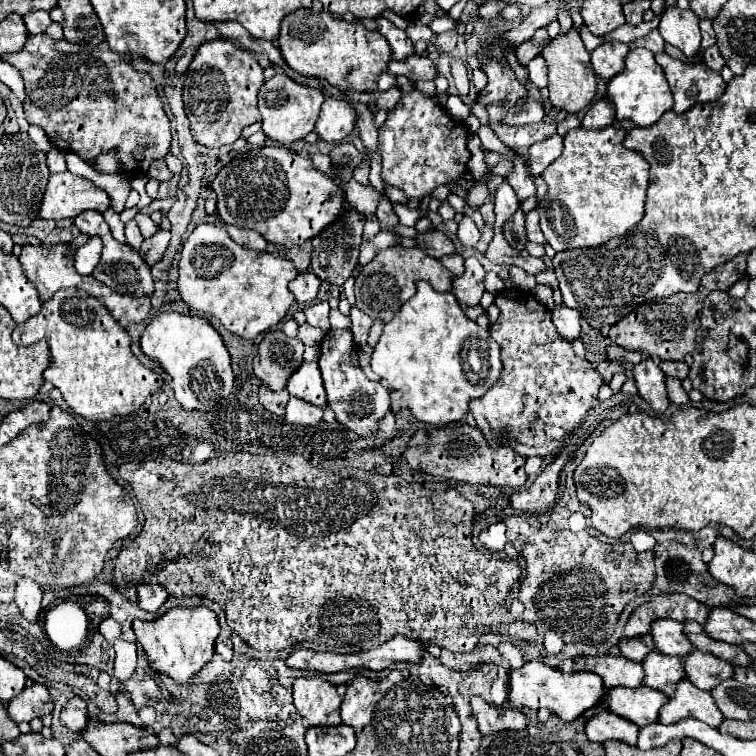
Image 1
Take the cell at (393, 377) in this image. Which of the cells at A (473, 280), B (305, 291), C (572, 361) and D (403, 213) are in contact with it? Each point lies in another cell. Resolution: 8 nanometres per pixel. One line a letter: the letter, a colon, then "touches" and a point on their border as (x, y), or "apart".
A: touches (455, 296)
B: apart
C: touches (500, 372)
D: apart

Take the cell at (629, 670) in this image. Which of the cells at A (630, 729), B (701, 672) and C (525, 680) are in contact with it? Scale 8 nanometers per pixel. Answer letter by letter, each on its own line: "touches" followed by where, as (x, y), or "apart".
A: apart
B: apart
C: touches (594, 673)

